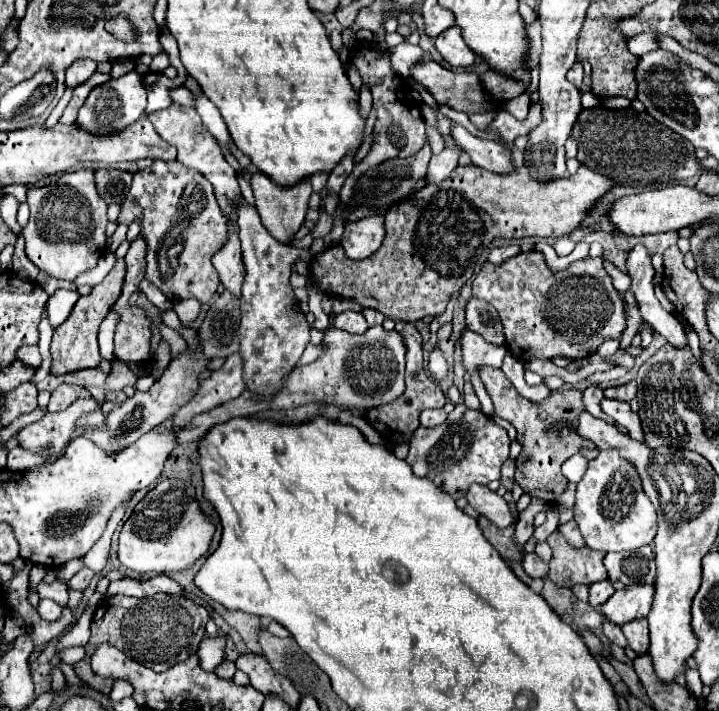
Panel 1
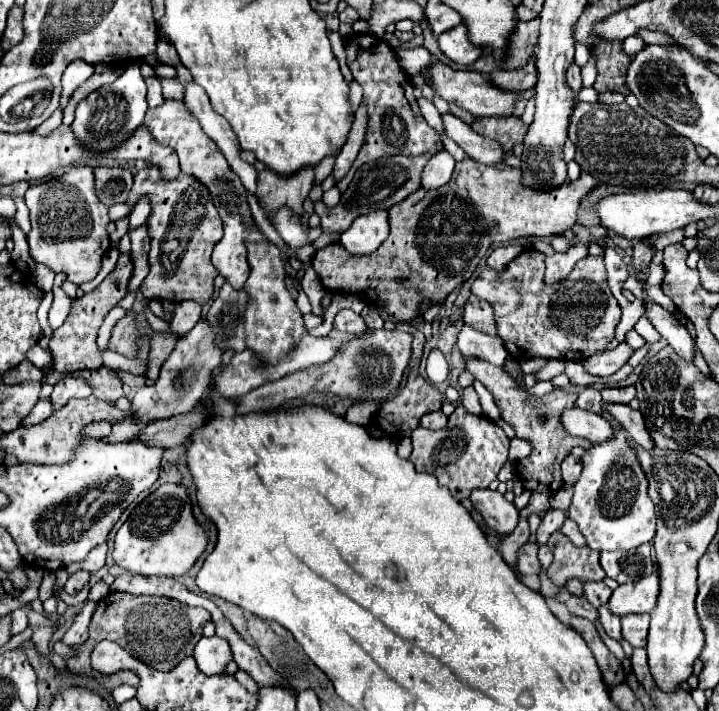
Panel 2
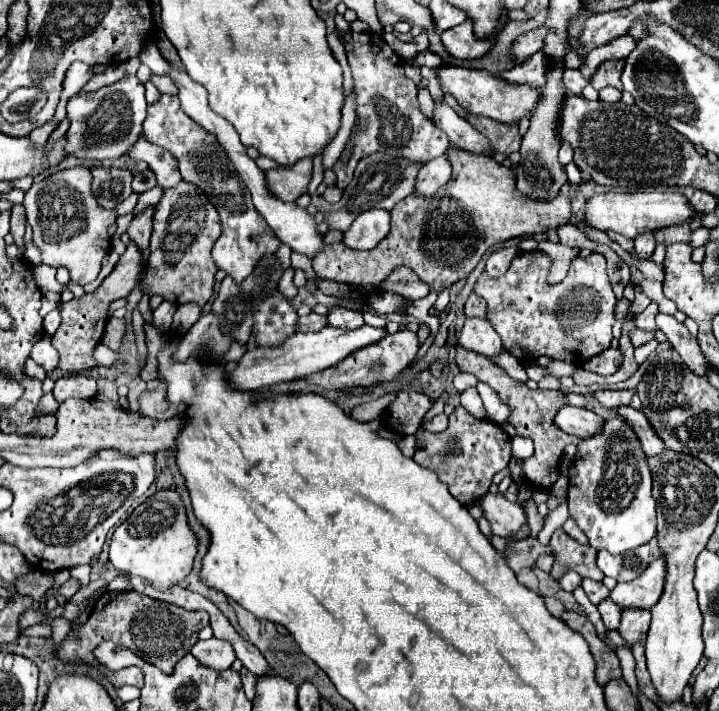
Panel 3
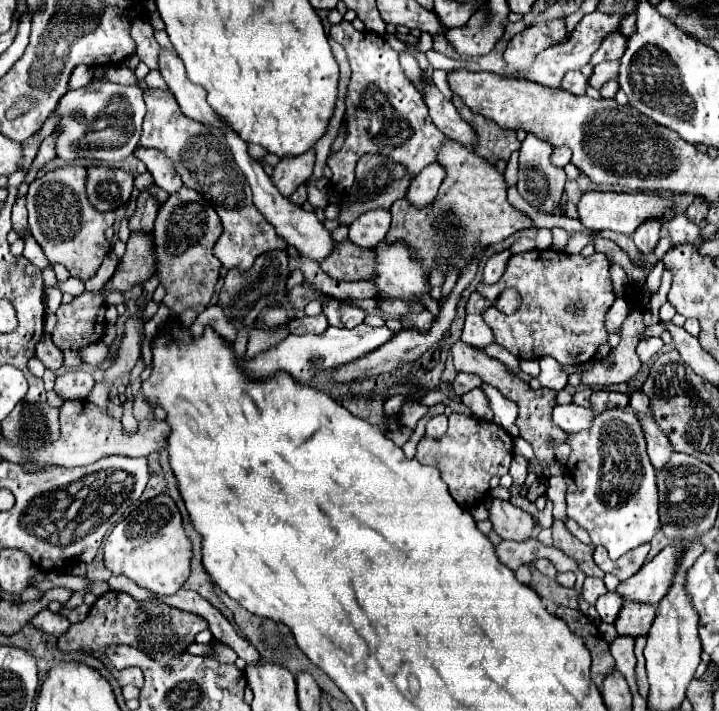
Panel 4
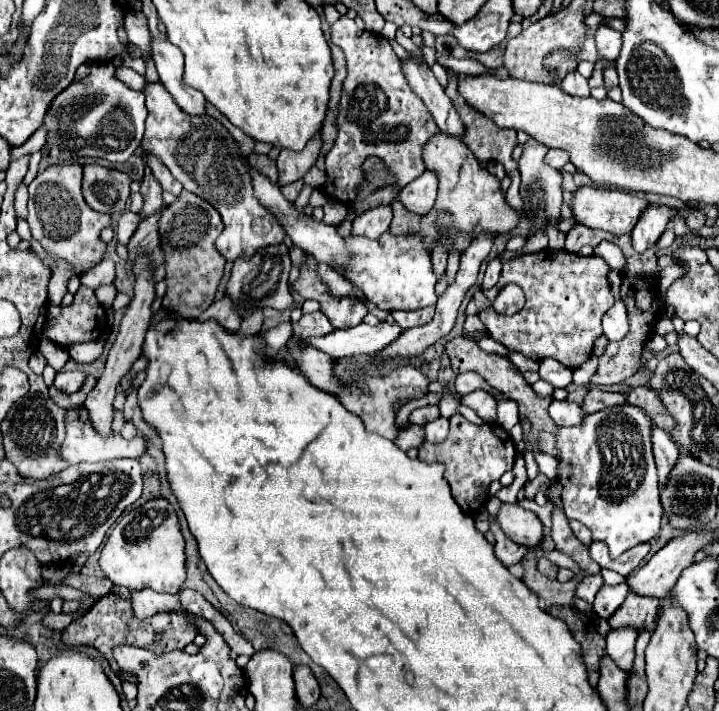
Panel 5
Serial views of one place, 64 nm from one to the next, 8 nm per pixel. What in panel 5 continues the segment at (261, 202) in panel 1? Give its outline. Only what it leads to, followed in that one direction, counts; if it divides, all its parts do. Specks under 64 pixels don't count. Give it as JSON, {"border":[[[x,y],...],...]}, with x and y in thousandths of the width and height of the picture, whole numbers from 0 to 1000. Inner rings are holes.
{"border":[[[439,188],[423,211],[417,214],[406,214],[406,211],[389,211],[389,219],[384,225],[387,233],[387,262],[398,262],[406,259],[417,250],[423,250],[423,245],[439,231],[442,214],[445,214],[445,188]]]}

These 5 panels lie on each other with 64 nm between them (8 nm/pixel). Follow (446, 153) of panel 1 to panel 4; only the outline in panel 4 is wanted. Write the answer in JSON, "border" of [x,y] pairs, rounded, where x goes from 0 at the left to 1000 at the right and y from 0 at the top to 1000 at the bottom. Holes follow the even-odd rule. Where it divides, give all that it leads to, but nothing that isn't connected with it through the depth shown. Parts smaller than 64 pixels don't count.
{"border":[[[612,228],[595,231],[595,233],[573,253],[565,278],[567,278],[576,290],[581,290],[581,293],[598,287],[598,284],[604,281],[609,264],[612,264],[612,259],[618,256],[618,250],[620,250],[620,239],[618,239],[618,233],[615,233]]]}

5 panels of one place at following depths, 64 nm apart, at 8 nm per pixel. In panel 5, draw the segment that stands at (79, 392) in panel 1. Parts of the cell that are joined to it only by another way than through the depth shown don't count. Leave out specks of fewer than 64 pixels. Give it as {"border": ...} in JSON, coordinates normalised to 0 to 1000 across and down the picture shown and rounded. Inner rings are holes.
{"border":[[[103,520],[103,523],[81,523],[78,526],[78,534],[75,534],[75,543],[92,554],[103,554],[114,546],[120,534],[120,526],[111,523],[111,520]]]}

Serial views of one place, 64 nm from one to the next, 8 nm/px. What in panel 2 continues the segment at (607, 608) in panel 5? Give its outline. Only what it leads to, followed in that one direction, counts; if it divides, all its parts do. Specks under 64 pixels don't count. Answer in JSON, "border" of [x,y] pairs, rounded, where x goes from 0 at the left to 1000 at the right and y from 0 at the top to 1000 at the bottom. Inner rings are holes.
{"border":[[[834,852],[832,855],[834,861],[834,875],[837,875],[837,883],[840,889],[851,897],[851,900],[865,900],[865,889],[862,889],[862,872],[857,872],[857,866],[851,866],[851,861],[846,861],[843,852]]]}

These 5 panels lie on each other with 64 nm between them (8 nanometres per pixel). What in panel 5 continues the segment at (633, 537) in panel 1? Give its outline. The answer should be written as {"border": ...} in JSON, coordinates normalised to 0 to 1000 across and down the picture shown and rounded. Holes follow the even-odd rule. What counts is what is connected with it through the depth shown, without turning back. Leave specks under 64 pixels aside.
{"border":[[[868,568],[818,582],[812,588],[812,596],[807,596],[807,602],[779,602],[779,608],[773,610],[773,627],[779,633],[776,675],[784,681],[784,692],[782,692],[784,720],[790,729],[798,729],[809,734],[815,743],[821,743],[823,759],[834,759],[846,765],[851,785],[860,785],[865,776],[882,771],[885,765],[904,762],[918,745],[921,712],[915,698],[918,689],[915,689],[912,655],[907,647],[904,605],[907,605],[907,591],[898,585],[893,574]]]}

